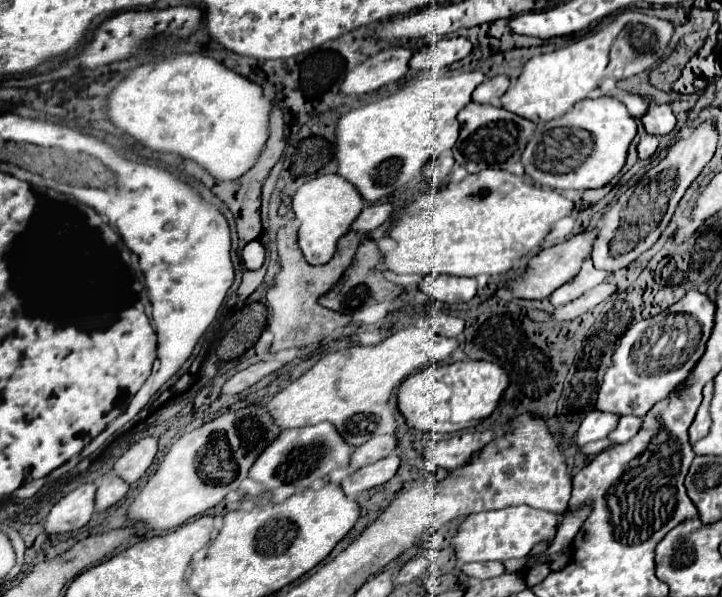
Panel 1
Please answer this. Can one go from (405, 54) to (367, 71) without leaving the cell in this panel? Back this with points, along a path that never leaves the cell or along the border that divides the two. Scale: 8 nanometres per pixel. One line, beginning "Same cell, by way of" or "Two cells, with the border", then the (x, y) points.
Same cell, by way of (397, 64)

